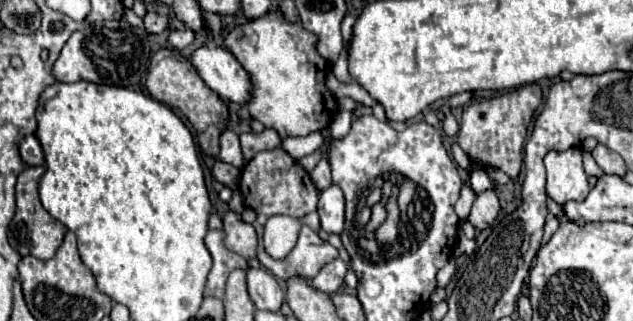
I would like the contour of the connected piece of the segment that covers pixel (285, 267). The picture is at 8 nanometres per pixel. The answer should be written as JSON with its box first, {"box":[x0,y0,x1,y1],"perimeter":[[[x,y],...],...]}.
{"box":[258,225,338,279],"perimeter":[[[306,225],[300,229],[298,243],[286,259],[280,261],[272,259],[264,251],[262,241],[258,245],[258,261],[280,279],[288,279],[292,275],[302,275],[304,279],[312,279],[326,263],[330,263],[336,257],[338,257],[338,249],[332,247],[328,241],[322,241],[318,233]]]}

